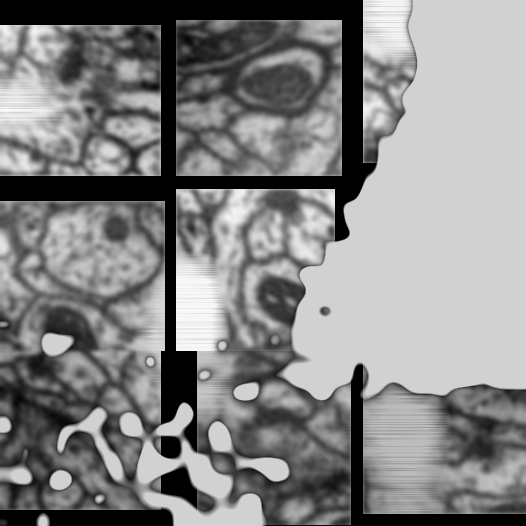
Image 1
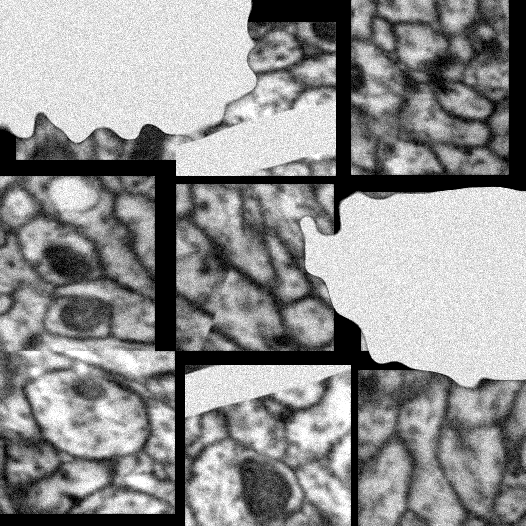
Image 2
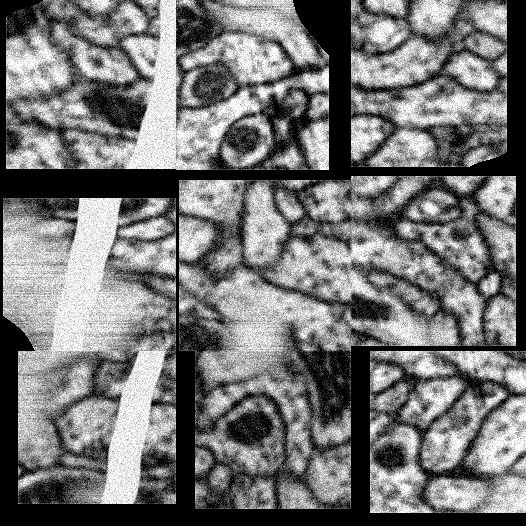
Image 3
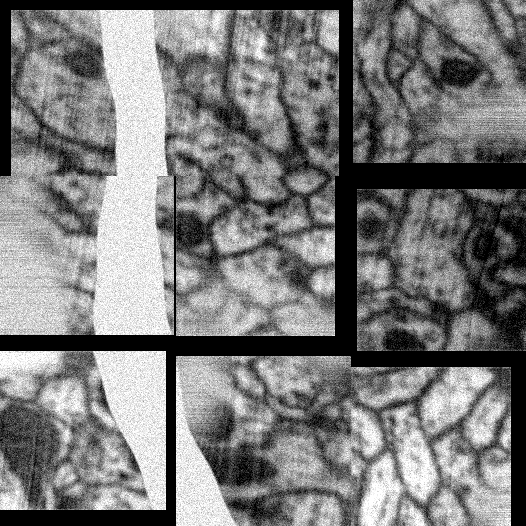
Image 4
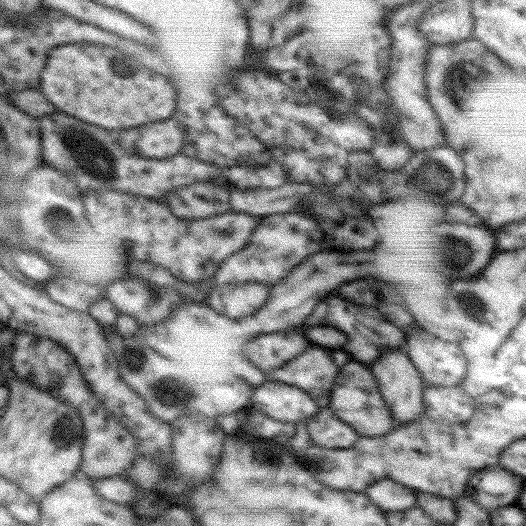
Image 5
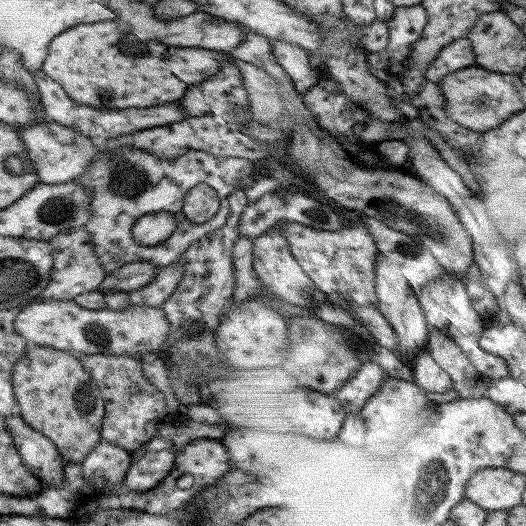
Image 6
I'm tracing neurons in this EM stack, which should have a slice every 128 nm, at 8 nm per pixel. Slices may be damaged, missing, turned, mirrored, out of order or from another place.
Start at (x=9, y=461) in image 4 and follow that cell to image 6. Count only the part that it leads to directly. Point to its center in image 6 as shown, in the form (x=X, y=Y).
(x=56, y=394)

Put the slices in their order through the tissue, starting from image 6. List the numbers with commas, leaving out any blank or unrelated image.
6, 1, 5, 3, 2, 4

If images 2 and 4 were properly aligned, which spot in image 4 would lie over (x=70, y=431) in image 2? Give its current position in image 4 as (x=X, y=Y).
(x=55, y=103)

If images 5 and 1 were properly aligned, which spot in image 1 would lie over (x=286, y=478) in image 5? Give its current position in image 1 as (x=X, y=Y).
(x=75, y=450)

